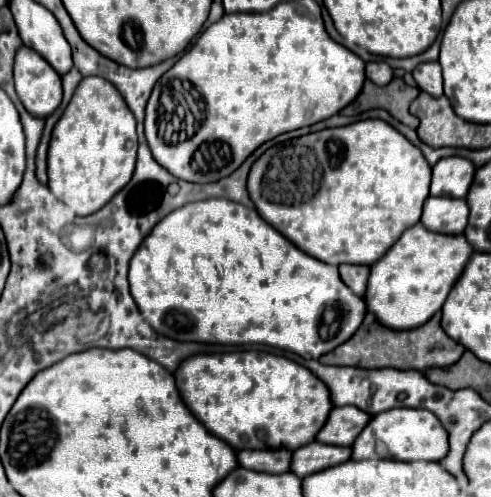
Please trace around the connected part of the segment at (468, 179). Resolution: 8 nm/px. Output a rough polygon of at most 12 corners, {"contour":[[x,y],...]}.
{"contour":[[443,158],[433,168],[431,196],[465,198],[475,166]]}

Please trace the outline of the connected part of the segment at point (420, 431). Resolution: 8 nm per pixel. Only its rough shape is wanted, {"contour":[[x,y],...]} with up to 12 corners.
{"contour":[[425,408],[375,414],[353,458],[429,460],[449,452]]}

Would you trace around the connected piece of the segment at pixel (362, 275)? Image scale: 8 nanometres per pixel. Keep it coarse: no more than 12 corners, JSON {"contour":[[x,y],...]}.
{"contour":[[339,266],[341,280],[363,298],[369,266]]}

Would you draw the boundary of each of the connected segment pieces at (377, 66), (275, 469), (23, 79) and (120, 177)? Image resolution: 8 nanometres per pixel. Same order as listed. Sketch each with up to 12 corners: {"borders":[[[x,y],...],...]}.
{"borders":[[[369,62],[367,78],[377,86],[387,86],[393,70],[385,62]],[[241,450],[237,460],[255,472],[283,474],[291,450]],[[23,46],[15,90],[31,116],[51,116],[63,100],[61,76]],[[83,78],[49,144],[49,190],[89,216],[129,184],[135,116]]]}

